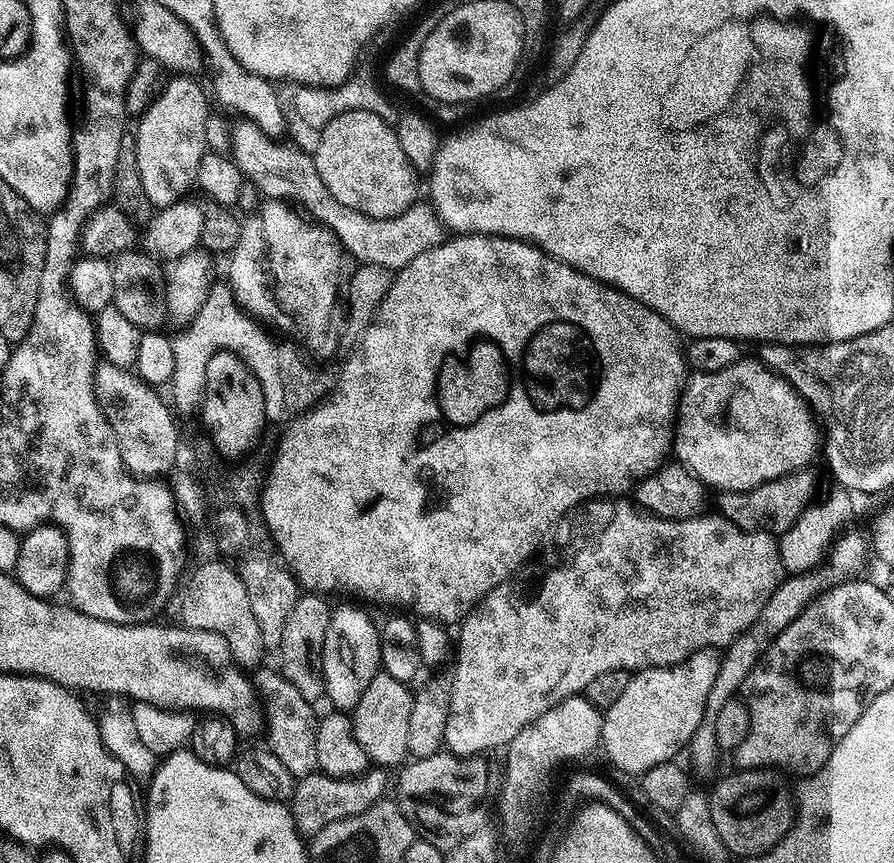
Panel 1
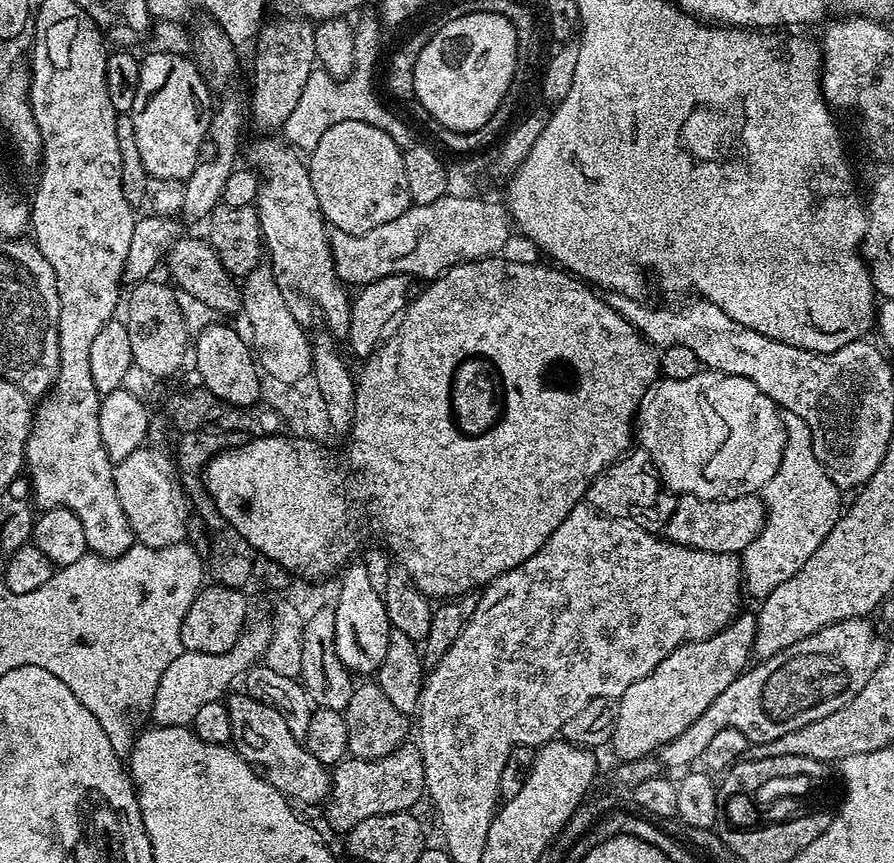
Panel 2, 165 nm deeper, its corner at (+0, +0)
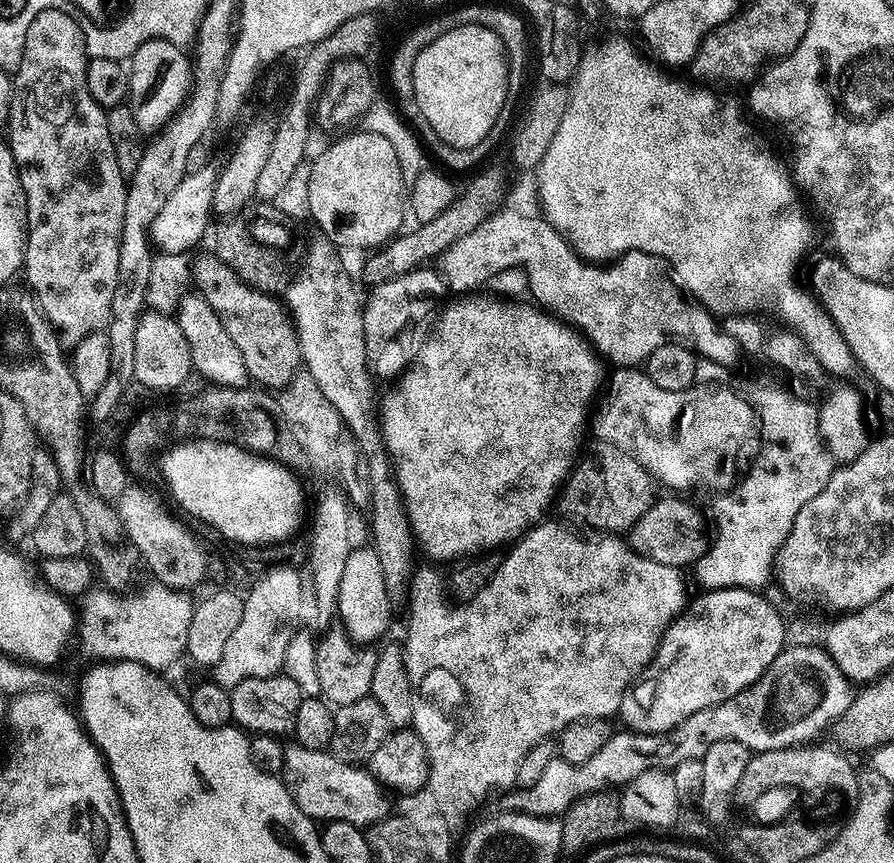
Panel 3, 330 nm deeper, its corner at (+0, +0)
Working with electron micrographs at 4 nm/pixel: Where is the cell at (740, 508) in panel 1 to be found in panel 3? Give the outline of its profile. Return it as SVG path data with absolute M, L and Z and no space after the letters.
M668 494L653 499L650 510L634 522L634 526L629 528L626 533L626 543L633 551L640 553L641 556L650 558L654 562L662 562L662 566L674 566L681 570L687 569L686 566L695 565L697 560L701 560L706 554L710 543L710 532L704 529L706 516L699 512L688 500L679 500L679 495Z

